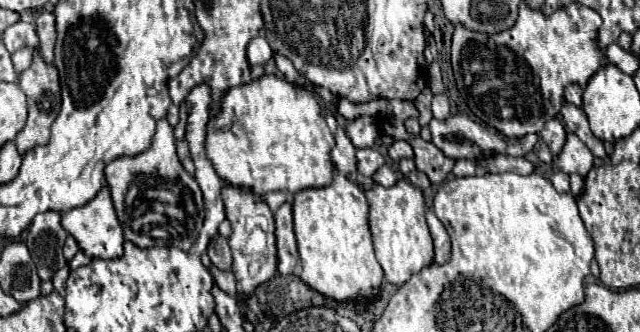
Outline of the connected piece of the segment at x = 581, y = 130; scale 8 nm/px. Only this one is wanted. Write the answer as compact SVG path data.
M565 103L565 105L561 107L561 117L563 117L563 123L591 149L591 153L593 153L595 157L599 157L599 159L603 159L603 161L609 161L609 157L607 157L607 153L605 153L605 149L603 149L603 141L597 139L597 137L591 133L591 129L589 129L589 123L587 123L587 117L585 117L583 109Z

